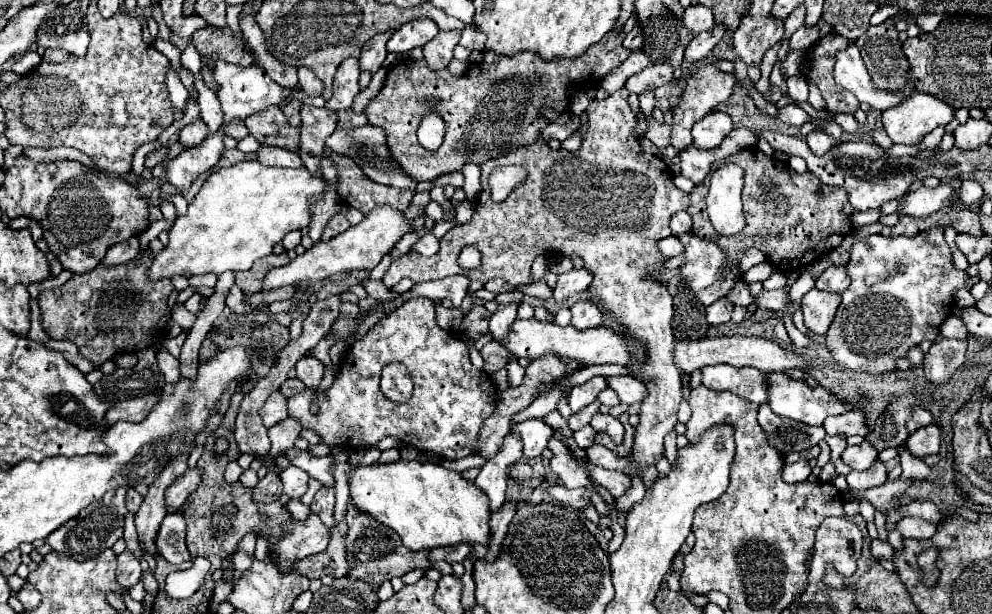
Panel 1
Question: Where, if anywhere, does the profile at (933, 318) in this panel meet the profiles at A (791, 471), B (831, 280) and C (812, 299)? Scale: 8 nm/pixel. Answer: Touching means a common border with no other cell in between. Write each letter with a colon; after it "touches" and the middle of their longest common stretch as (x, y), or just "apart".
A: apart
B: touches (849, 278)
C: touches (834, 314)

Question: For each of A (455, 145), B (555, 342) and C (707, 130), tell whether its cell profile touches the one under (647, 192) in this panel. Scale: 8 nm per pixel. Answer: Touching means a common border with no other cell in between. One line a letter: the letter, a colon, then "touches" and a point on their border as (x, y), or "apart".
A: touches (509, 151)
B: touches (633, 350)
C: apart

